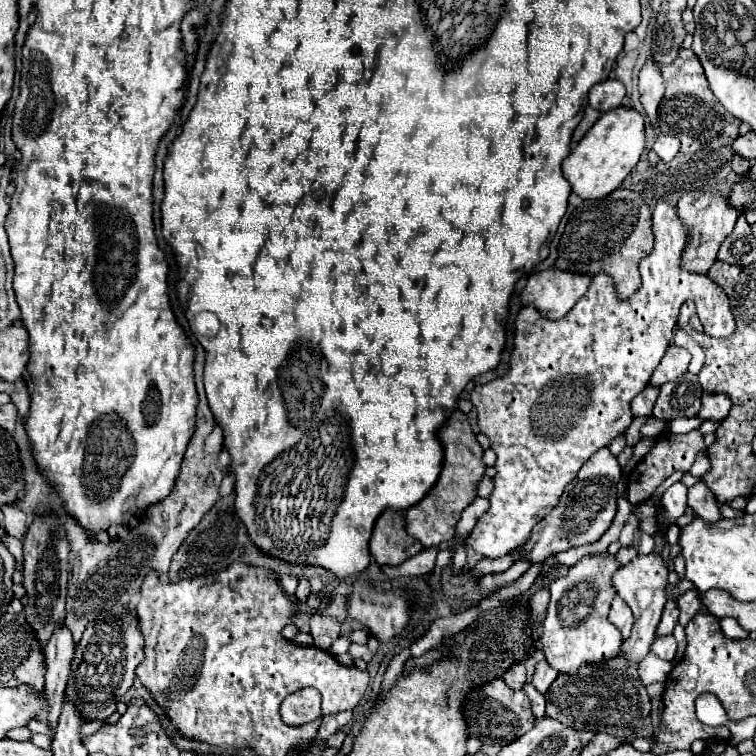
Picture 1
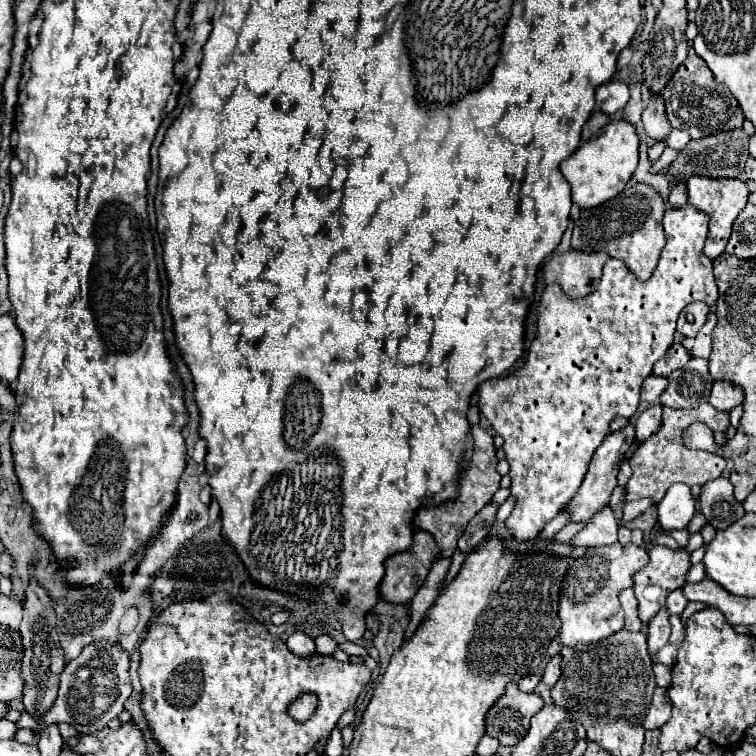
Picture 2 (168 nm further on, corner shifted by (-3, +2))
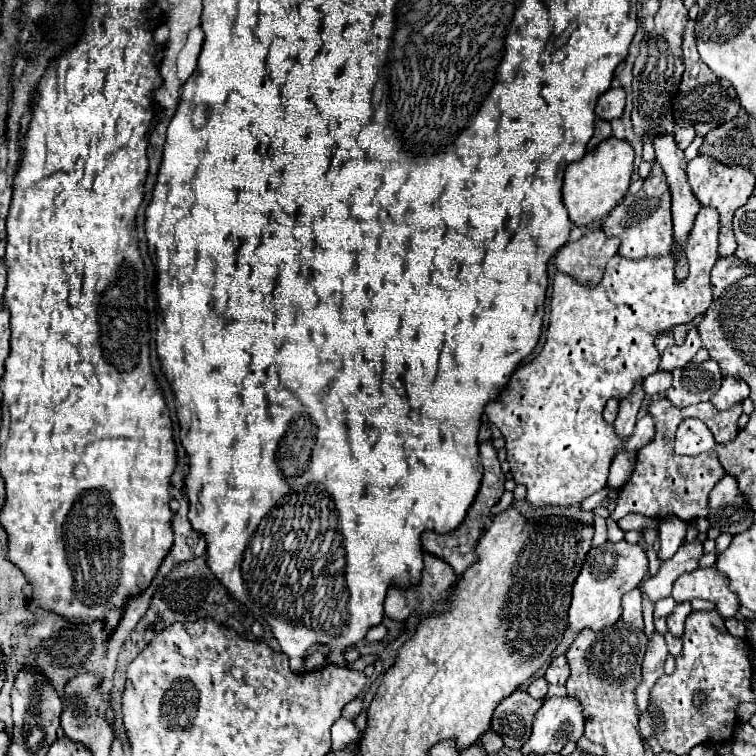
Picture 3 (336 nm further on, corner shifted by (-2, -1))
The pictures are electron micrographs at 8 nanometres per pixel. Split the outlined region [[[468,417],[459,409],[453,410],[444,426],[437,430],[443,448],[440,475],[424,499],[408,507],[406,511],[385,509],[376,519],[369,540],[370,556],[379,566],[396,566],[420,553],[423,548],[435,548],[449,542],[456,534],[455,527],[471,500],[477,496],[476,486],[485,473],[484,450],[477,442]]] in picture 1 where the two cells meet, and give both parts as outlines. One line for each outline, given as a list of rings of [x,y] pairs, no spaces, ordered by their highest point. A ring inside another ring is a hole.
[[[459,409],[453,410],[444,426],[437,430],[437,437],[443,448],[440,475],[424,499],[404,511],[407,532],[423,544],[423,548],[435,548],[449,542],[456,534],[455,527],[471,500],[477,496],[476,486],[485,473],[484,450],[477,442],[468,417]]]
[[[385,509],[376,519],[369,547],[379,566],[399,566],[423,550],[423,544],[407,532],[404,512],[393,509]]]

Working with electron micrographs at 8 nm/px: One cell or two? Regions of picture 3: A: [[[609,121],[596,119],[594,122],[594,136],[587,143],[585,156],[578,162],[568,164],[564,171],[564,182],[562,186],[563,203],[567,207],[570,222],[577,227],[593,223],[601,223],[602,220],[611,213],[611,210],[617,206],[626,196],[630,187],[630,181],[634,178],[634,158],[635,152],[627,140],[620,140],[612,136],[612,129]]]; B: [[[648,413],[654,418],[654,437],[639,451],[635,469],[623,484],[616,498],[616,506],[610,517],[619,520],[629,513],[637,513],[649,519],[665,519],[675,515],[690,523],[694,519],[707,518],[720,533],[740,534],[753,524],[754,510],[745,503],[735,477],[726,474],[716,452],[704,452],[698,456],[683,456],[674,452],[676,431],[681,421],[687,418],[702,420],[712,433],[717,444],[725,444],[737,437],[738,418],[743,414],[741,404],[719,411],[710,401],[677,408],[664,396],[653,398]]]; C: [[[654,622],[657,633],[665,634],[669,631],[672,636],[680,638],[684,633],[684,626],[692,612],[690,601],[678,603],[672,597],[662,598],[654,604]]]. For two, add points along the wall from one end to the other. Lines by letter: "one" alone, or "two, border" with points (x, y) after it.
A: two, border (611, 136), (606, 137), (593, 151), (587, 152)
B: two, border (726, 474), (708, 493), (708, 516)
C: two, border (677, 602), (665, 618), (665, 625), (668, 630)

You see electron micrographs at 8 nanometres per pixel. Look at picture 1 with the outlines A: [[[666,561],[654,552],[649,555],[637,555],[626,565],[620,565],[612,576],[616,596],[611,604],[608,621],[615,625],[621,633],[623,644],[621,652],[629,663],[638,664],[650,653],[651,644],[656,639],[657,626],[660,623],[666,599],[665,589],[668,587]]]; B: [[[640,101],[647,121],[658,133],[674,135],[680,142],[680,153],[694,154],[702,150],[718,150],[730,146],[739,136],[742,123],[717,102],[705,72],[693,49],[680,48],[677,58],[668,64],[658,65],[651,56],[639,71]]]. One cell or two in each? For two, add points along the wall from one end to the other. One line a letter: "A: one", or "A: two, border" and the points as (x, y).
A: two, border (616, 596), (618, 595), (629, 607), (633, 617), (629, 636), (624, 639)
B: two, border (659, 65), (658, 68), (664, 83), (664, 90), (657, 107), (655, 126)

